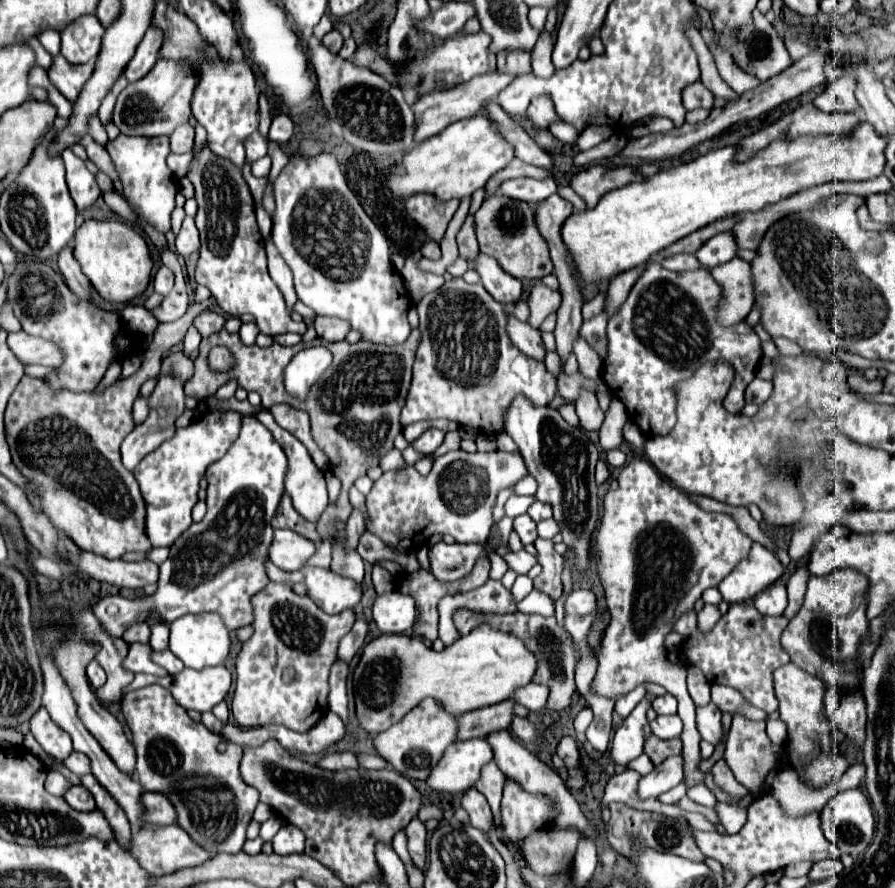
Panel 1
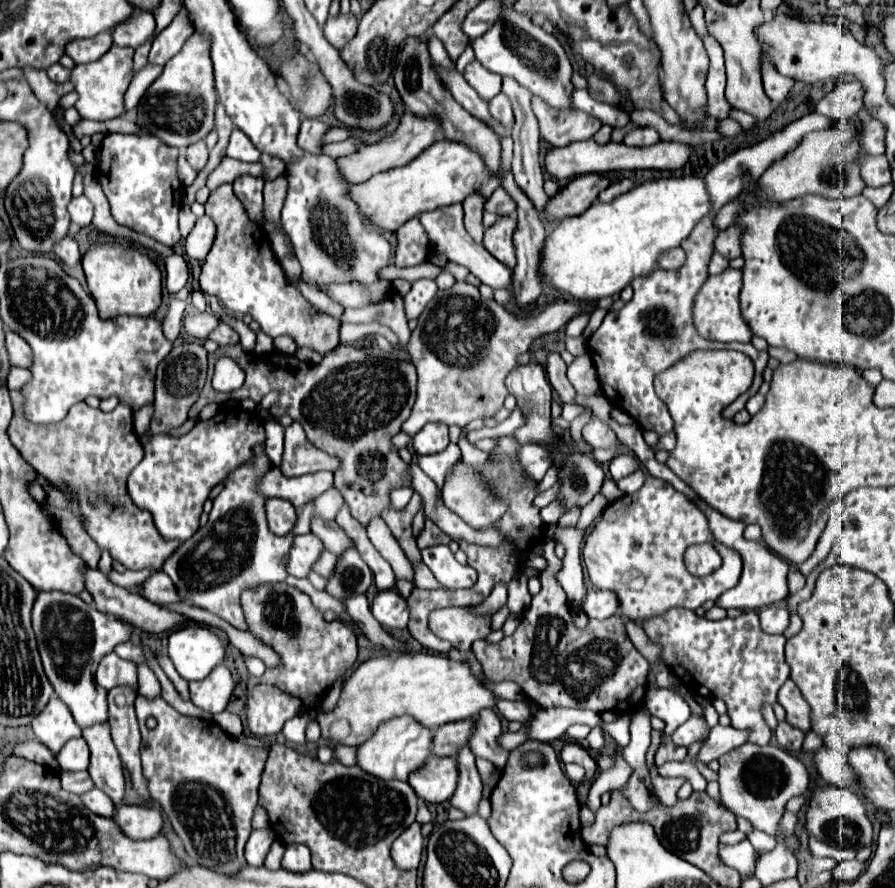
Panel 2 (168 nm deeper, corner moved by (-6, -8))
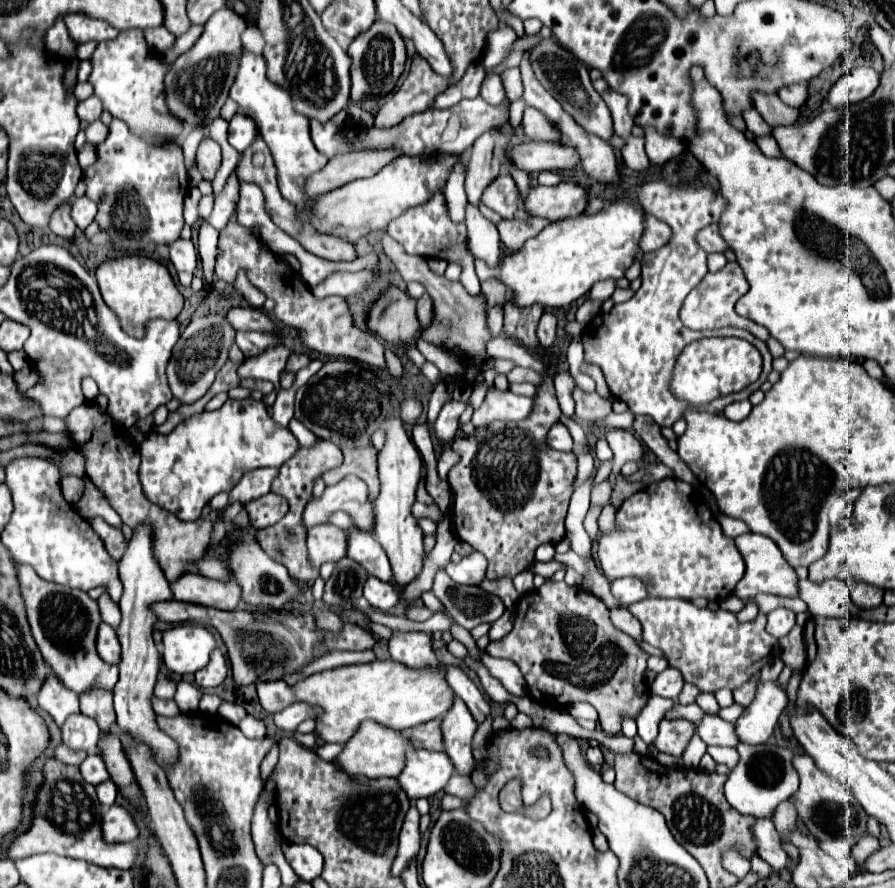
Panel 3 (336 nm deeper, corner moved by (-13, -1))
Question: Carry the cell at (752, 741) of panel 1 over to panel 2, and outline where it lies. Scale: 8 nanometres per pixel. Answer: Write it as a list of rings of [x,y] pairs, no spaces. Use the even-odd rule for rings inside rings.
[[[671,608],[661,616],[653,616],[641,622],[643,632],[647,634],[649,642],[657,644],[661,648],[661,660],[663,664],[679,678],[679,682],[693,694],[701,698],[723,698],[727,704],[731,724],[739,728],[749,728],[751,736],[749,742],[753,744],[769,744],[773,732],[765,724],[761,716],[761,704],[773,704],[777,700],[777,692],[783,686],[783,682],[789,678],[789,666],[785,662],[783,636],[769,636],[761,632],[759,616],[757,612],[745,612],[739,618],[723,618],[723,620],[707,620],[705,616],[697,616],[693,610],[687,608]]]

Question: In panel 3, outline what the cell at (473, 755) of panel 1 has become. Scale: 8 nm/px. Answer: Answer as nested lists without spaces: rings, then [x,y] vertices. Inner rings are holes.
[[[410,749],[406,753],[406,767],[398,775],[398,781],[410,799],[420,799],[442,791],[452,775],[454,765],[446,753]]]

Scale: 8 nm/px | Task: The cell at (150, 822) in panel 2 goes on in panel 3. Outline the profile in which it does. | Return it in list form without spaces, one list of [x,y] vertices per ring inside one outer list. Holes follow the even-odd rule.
[[[112,805],[102,817],[102,833],[108,843],[126,843],[138,839],[140,831],[132,813],[122,805]]]

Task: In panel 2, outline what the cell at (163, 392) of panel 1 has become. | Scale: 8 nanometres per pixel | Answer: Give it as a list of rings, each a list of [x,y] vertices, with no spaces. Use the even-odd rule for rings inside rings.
[[[183,342],[173,346],[173,350],[159,362],[157,366],[157,380],[155,380],[155,414],[151,420],[149,432],[141,438],[147,442],[149,436],[159,432],[169,432],[171,428],[181,426],[187,420],[187,412],[197,402],[203,384],[207,378],[207,350],[201,342]]]

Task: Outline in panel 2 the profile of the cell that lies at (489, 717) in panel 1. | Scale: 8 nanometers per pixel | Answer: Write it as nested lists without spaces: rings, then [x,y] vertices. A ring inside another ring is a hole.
[[[457,720],[443,724],[433,734],[431,754],[435,756],[455,756],[457,746],[469,742],[469,734],[473,730],[473,720]]]

